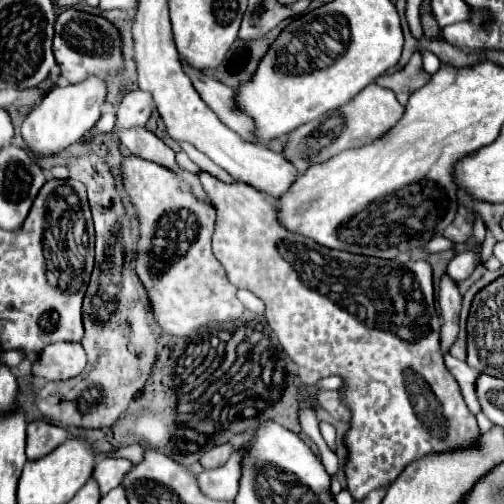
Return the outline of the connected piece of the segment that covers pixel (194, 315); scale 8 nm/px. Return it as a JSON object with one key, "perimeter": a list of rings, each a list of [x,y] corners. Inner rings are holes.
{"perimeter":[[[126,156],[122,162],[122,176],[124,176],[124,188],[132,200],[132,204],[138,210],[140,220],[140,240],[138,240],[138,260],[136,260],[136,272],[148,292],[148,298],[154,306],[154,316],[160,324],[160,328],[168,334],[176,336],[190,336],[198,328],[208,326],[212,322],[232,322],[242,316],[244,306],[236,298],[236,286],[228,280],[224,266],[216,260],[212,254],[212,232],[216,222],[216,210],[214,206],[206,202],[196,202],[192,198],[192,192],[184,182],[180,182],[170,170],[162,168],[160,164],[152,164],[144,158]]]}

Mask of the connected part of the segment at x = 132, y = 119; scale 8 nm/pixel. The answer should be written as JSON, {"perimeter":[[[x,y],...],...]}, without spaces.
{"perimeter":[[[132,90],[124,96],[116,110],[116,130],[144,126],[152,114],[152,94],[144,90]]]}

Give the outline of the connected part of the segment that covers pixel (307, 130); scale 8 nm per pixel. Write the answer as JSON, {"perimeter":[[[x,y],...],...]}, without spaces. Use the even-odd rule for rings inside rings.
{"perimeter":[[[368,84],[360,94],[356,94],[356,98],[346,102],[342,108],[332,110],[290,132],[284,156],[302,174],[304,170],[308,170],[310,164],[324,162],[348,148],[358,148],[372,142],[374,138],[380,138],[380,134],[390,130],[402,118],[402,114],[404,114],[404,106],[396,100],[392,90],[382,88],[378,84]],[[306,158],[308,158],[308,166],[306,166]]]}

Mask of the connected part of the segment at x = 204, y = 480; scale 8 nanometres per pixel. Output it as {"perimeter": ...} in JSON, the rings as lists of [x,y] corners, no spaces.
{"perimeter":[[[236,450],[224,466],[214,470],[204,470],[198,476],[200,490],[204,490],[204,494],[208,494],[210,498],[234,500],[240,486],[242,458],[244,458],[244,450]]]}

